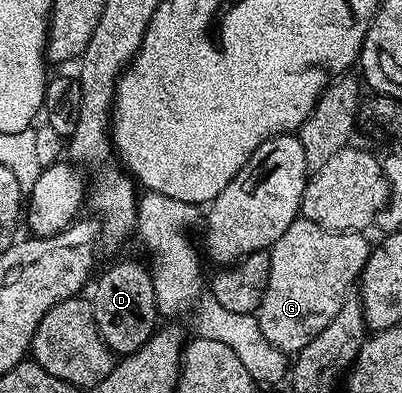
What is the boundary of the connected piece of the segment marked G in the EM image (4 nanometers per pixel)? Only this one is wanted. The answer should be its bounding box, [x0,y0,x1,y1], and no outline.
[258,218,370,354]

